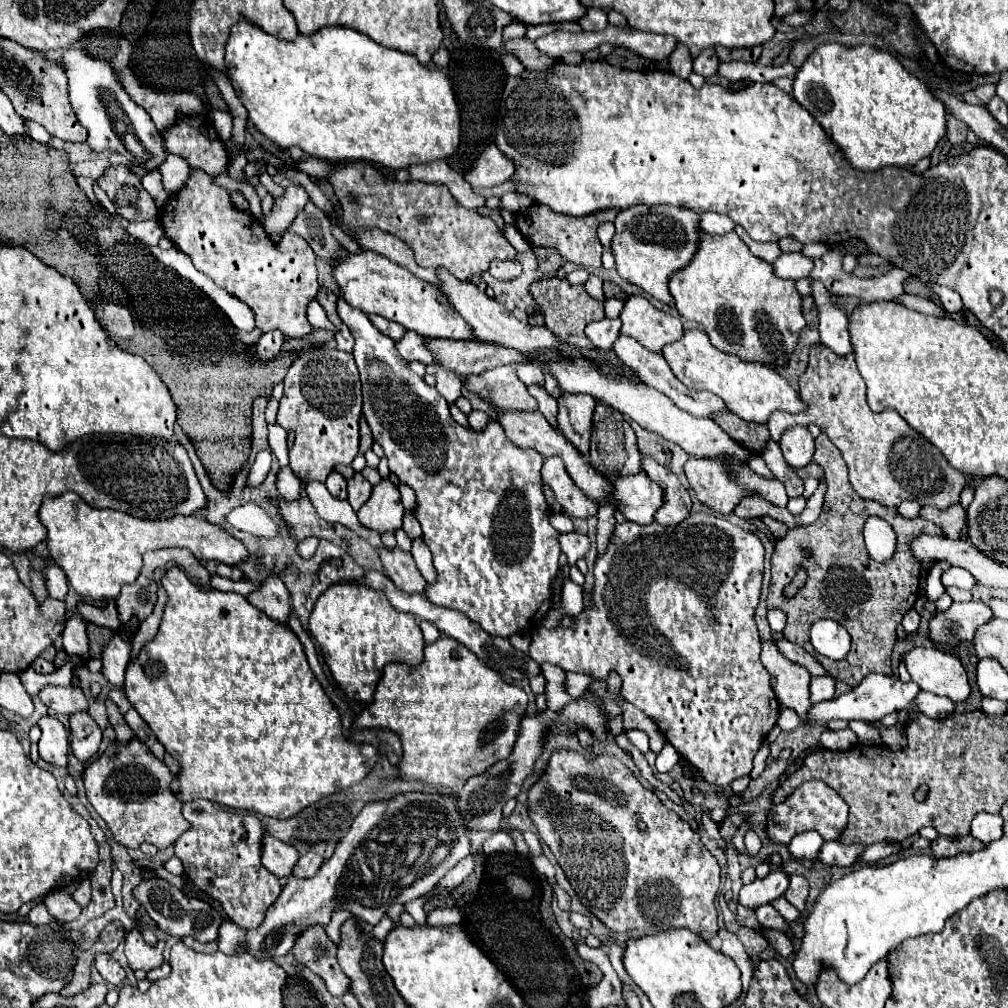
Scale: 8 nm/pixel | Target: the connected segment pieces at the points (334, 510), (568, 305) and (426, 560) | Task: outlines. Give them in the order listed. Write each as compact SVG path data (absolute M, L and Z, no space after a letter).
M309 483L307 485L307 495L313 503L313 507L317 509L319 517L321 519L327 519L327 521L337 521L345 527L349 527L351 531L355 531L359 537L363 537L369 545L381 545L381 537L379 533L375 531L365 531L361 529L361 523L357 519L357 513L353 511L353 507L349 505L349 501L341 501L341 499L335 499L323 483Z
M547 277L547 279L539 279L531 285L531 293L537 299L537 303L541 305L543 317L545 317L545 325L547 329L557 335L559 339L563 339L563 343L571 343L577 347L593 347L589 343L589 339L585 337L583 329L587 323L599 321L605 317L603 313L603 303L593 299L583 285L571 285L567 279L557 279L557 277Z
M417 537L417 539L411 541L411 555L413 555L413 559L415 559L421 575L425 579L433 581L435 579L435 569L433 569L433 563L431 563L431 551L429 551L429 547L425 545L425 541L421 537Z

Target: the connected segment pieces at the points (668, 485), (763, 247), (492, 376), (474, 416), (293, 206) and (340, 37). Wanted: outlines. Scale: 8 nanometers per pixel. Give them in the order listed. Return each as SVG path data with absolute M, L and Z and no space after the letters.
M643 455L643 471L663 489L663 505L655 513L659 525L679 525L689 517L691 497L679 479L651 455Z
M739 225L735 226L734 231L746 243L746 245L748 245L751 253L757 255L757 257L763 257L763 261L773 263L775 259L781 257L783 251L779 249L779 245L777 245L775 241L769 241L769 243L757 243L757 241L753 241L753 239L747 235L747 231Z
M511 365L483 371L483 375L469 375L463 381L463 387L491 407L507 407L515 411L537 409L537 401L529 395L525 383L519 381Z
M471 411L469 413L469 425L475 429L475 431L481 431L483 427L485 427L485 423L487 423L487 419L489 419L489 415L485 413L485 411Z
M291 185L281 199L275 199L271 215L265 217L265 231L267 233L285 233L291 221L295 219L295 215L303 211L307 201L309 201L309 195L305 193L305 189L299 185Z
M239 17L239 21L229 31L229 41L225 45L225 75L227 75L229 83L233 85L235 93L239 93L239 99L249 113L249 121L257 127L257 131L261 131L261 135L271 139L281 149L289 149L293 145L299 145L309 157L317 157L317 159L325 159L325 161L333 161L333 163L337 163L337 161L367 161L367 163L379 165L379 167L405 169L405 167L417 165L417 163L431 163L437 159L447 159L459 147L461 117L459 117L459 109L457 109L453 91L451 91L451 87L445 85L447 77L441 71L421 65L413 55L377 45L367 35L363 35L355 29L349 29L349 27L323 27L311 35L299 33L297 39L285 41L285 39L277 39L271 33L263 33L263 29L259 29L259 25L251 23L247 17Z

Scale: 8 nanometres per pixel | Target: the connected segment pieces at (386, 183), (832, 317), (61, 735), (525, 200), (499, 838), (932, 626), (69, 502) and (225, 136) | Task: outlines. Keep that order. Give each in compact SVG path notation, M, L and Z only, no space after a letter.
M367 163L339 165L331 175L331 185L341 203L341 221L353 227L379 227L391 235L403 239L415 253L415 261L421 267L445 267L461 281L481 275L489 269L493 259L515 259L515 249L499 233L499 227L477 211L465 209L453 201L445 185L431 185L411 180L400 183L387 179L379 169Z
M811 279L813 299L819 309L819 335L821 341L833 349L837 355L847 355L853 351L851 337L849 337L849 317L847 313L837 305L837 297L829 293L823 283Z
M45 715L39 719L39 727L41 727L41 739L39 739L41 759L55 767L67 767L69 733L65 725L57 717Z
M505 193L501 197L501 209L505 211L519 211L523 207L529 207L533 201L527 195L519 195L519 193Z
M503 829L497 831L495 835L491 835L485 843L483 843L483 853L491 855L491 853L503 853L503 851L515 851L515 839L511 835L511 831Z
M953 603L945 613L935 613L929 623L929 635L937 643L957 645L959 641L973 641L975 631L993 619L993 611L981 603Z
M63 493L61 497L43 499L39 519L49 531L49 555L65 571L73 589L81 597L91 599L115 599L119 597L123 585L135 583L145 551L185 547L201 563L213 559L225 565L239 565L249 559L249 553L239 539L227 533L221 525L213 525L199 515L171 517L167 521L145 521L121 511L89 507L79 495Z
M213 111L211 113L211 121L213 121L213 127L217 131L217 135L223 139L223 141L229 141L229 111Z

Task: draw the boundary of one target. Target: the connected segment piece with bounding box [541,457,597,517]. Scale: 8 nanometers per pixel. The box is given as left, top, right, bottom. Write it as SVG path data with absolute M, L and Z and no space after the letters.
M549 457L543 461L541 469L543 481L553 489L555 499L563 505L565 513L569 517L591 517L597 515L597 507L593 501L589 501L581 489L571 481L571 477L565 471L565 465L559 457Z

